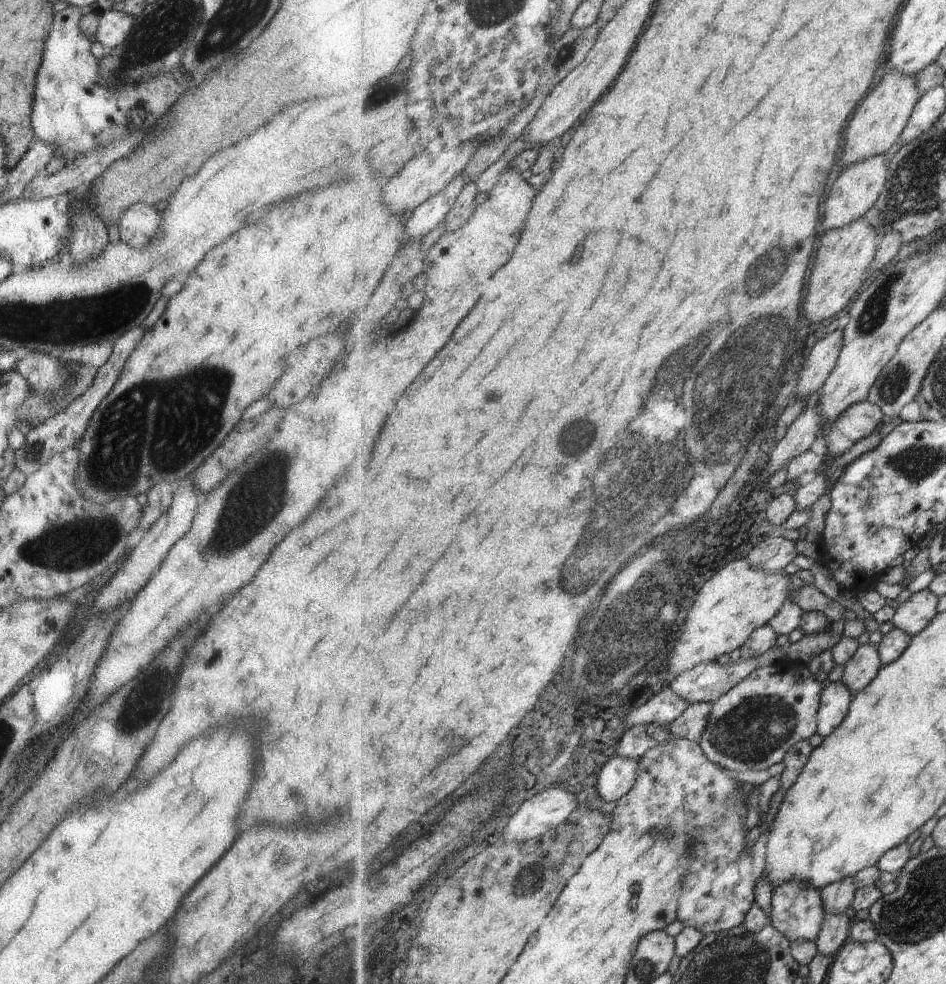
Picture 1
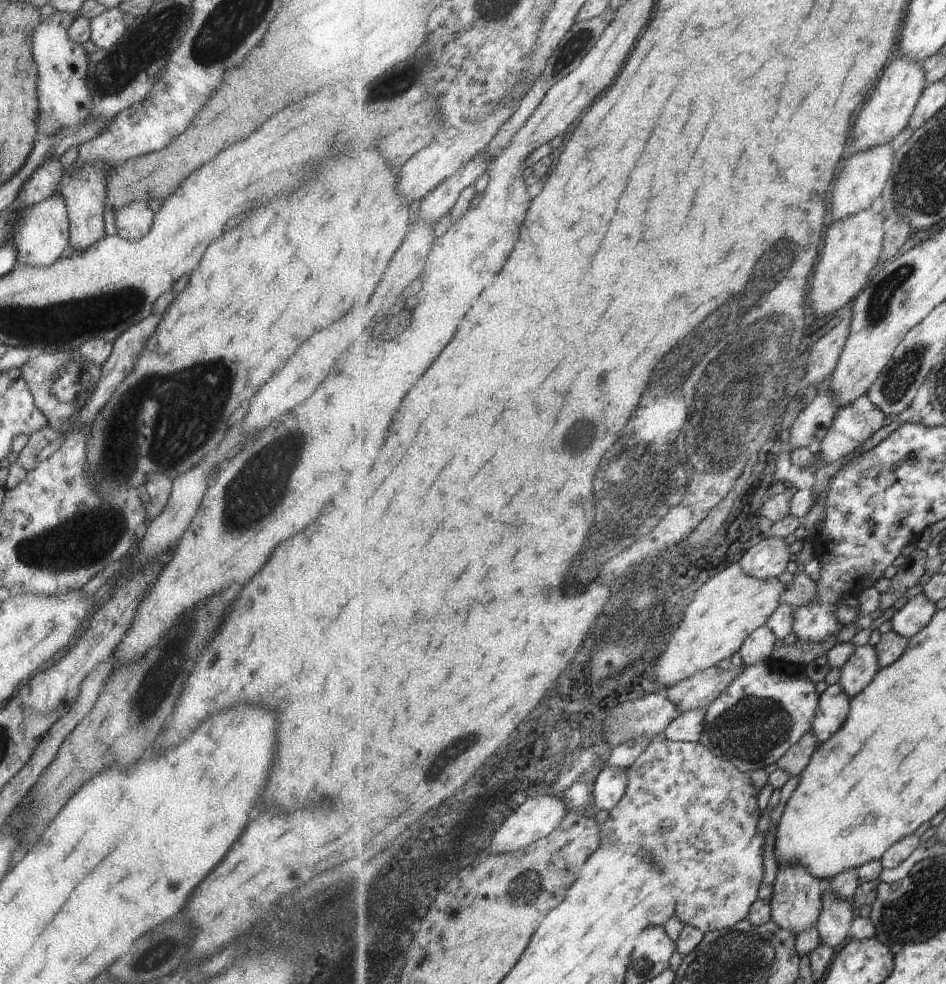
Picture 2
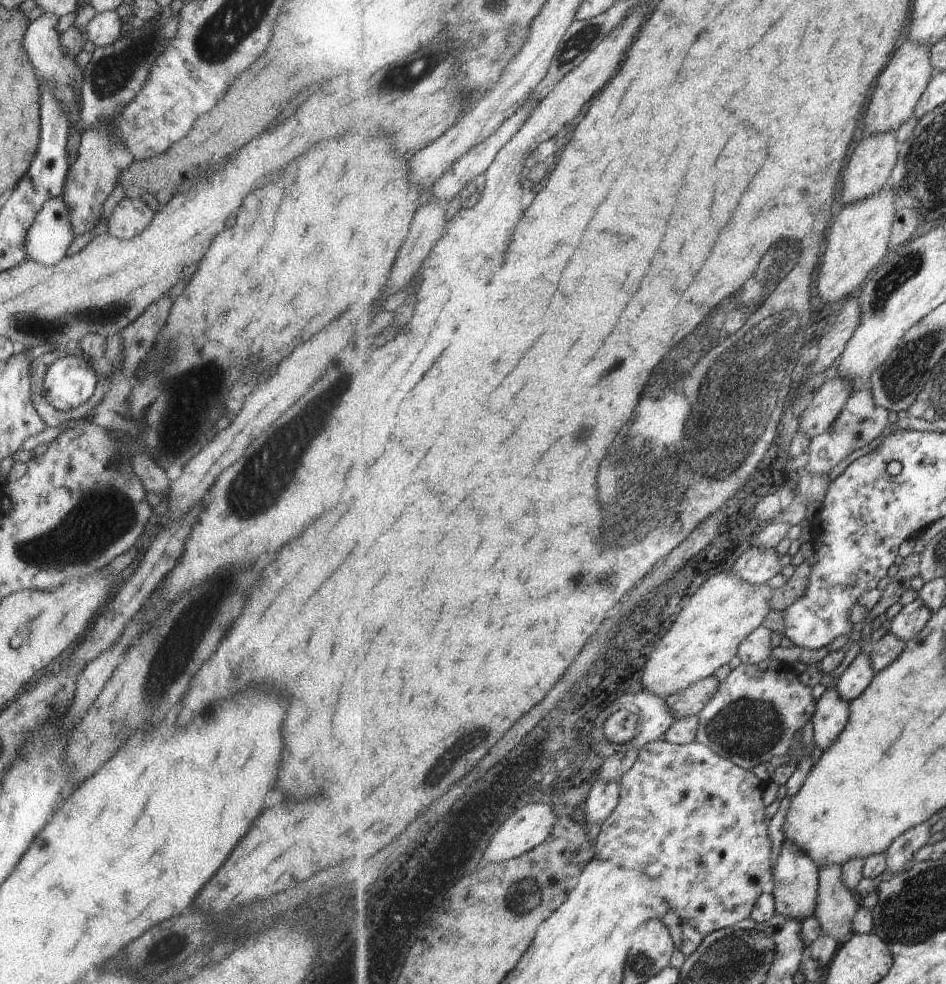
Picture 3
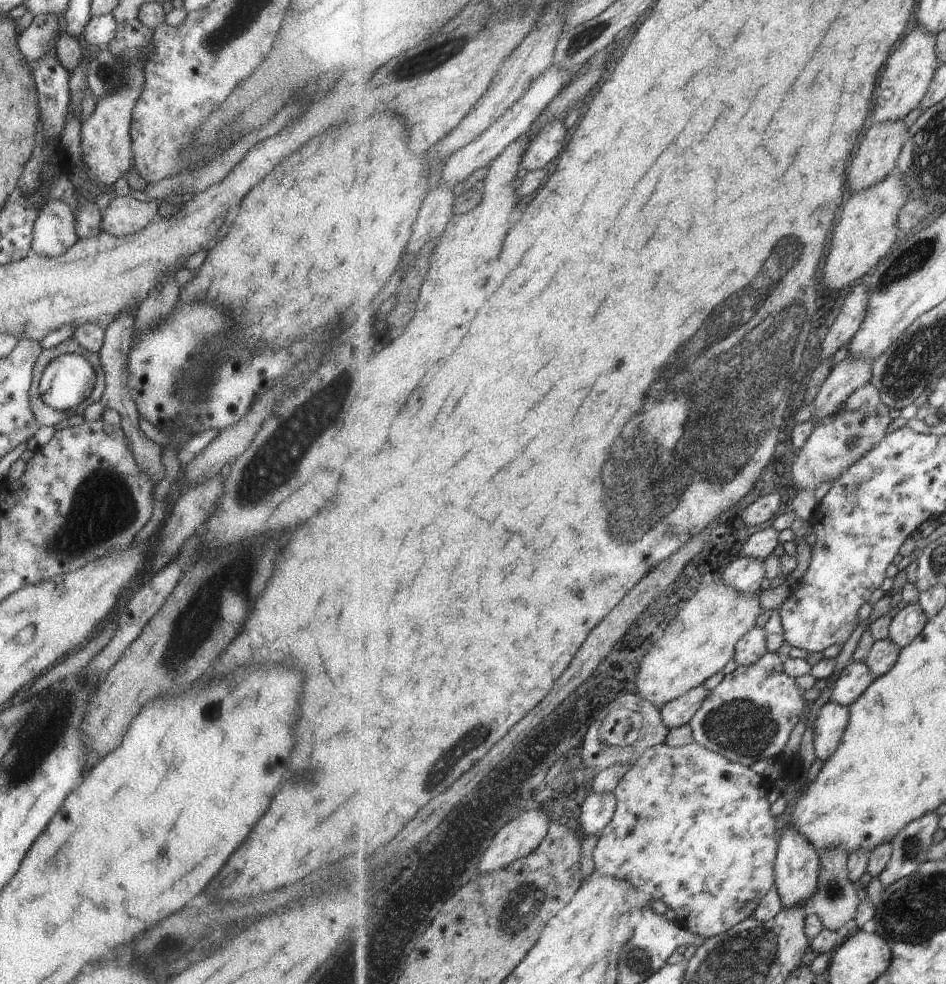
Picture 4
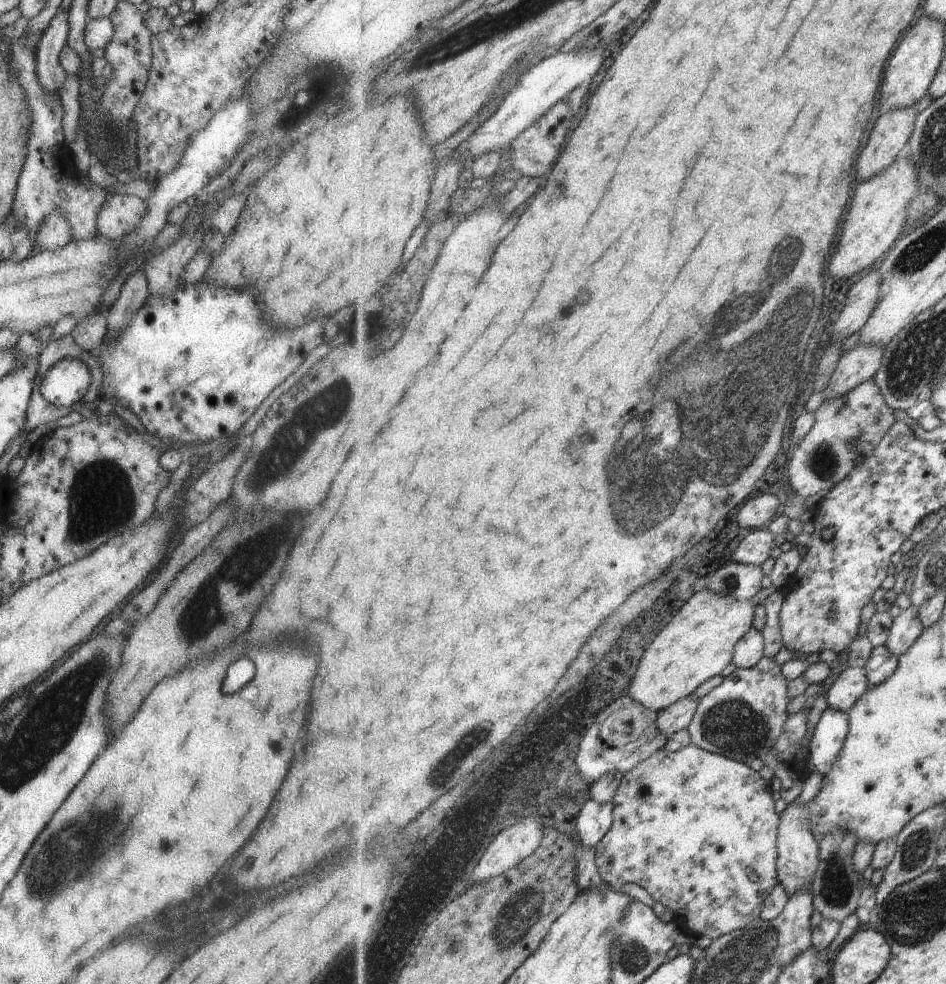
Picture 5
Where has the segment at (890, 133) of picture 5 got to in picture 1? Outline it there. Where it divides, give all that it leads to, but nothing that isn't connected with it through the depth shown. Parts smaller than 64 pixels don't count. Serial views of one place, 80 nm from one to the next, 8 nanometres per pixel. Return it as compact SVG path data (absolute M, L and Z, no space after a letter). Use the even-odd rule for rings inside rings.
M877 155L839 170L839 175L831 185L828 197L824 200L822 221L824 232L845 228L865 217L880 199L883 189L888 184L888 168L889 164L885 156Z

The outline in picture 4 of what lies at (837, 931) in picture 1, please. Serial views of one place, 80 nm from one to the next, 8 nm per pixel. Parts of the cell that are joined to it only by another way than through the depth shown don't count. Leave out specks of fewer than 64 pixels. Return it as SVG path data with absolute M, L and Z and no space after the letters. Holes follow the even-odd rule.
M831 848L819 852L822 864L821 879L819 880L818 892L815 892L811 901L810 909L822 922L822 927L828 930L841 930L847 922L854 920L857 910L863 900L862 889L859 884L849 878L849 855L845 848Z

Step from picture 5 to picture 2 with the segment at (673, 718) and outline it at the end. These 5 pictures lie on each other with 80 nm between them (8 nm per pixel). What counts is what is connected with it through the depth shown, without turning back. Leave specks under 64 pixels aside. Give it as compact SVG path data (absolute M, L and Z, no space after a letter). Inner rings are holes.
M742 662L742 665L732 666L729 669L711 667L674 684L673 687L665 690L665 693L683 713L706 709L730 687L734 680L741 676L746 666L749 665Z

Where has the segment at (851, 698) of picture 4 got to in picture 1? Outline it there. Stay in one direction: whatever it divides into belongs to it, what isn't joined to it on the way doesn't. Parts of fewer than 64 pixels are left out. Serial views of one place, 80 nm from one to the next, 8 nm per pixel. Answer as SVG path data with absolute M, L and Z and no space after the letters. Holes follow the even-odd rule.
M860 645L853 658L844 665L841 680L853 694L857 694L877 678L882 667L882 656L877 645Z

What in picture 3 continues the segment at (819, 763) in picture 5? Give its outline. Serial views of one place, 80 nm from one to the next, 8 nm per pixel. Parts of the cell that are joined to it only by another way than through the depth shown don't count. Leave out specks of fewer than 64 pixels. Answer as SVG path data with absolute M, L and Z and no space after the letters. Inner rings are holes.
M835 687L827 689L817 702L818 711L812 720L815 746L824 753L846 731L850 720L850 702L843 700Z

